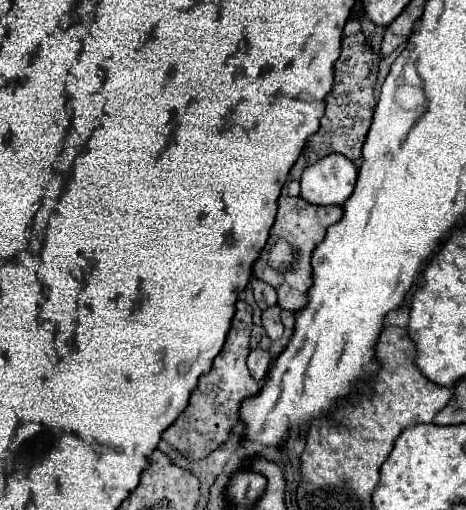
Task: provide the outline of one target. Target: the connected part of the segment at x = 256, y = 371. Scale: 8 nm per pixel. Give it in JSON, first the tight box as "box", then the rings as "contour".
{"box":[248,348,272,382],"contour":[[[254,348],[250,352],[250,356],[248,356],[248,368],[250,368],[250,372],[252,372],[252,376],[254,376],[256,382],[262,382],[264,380],[270,362],[272,362],[270,352],[266,352],[262,348]]]}

